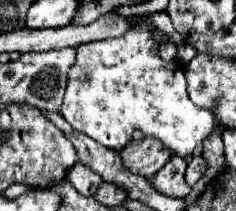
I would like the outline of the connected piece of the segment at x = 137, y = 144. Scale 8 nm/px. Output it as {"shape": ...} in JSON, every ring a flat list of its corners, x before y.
{"shape":[[146,137,126,145,126,149,120,151,120,157,130,173,152,177,170,159,170,151,158,139]]}

